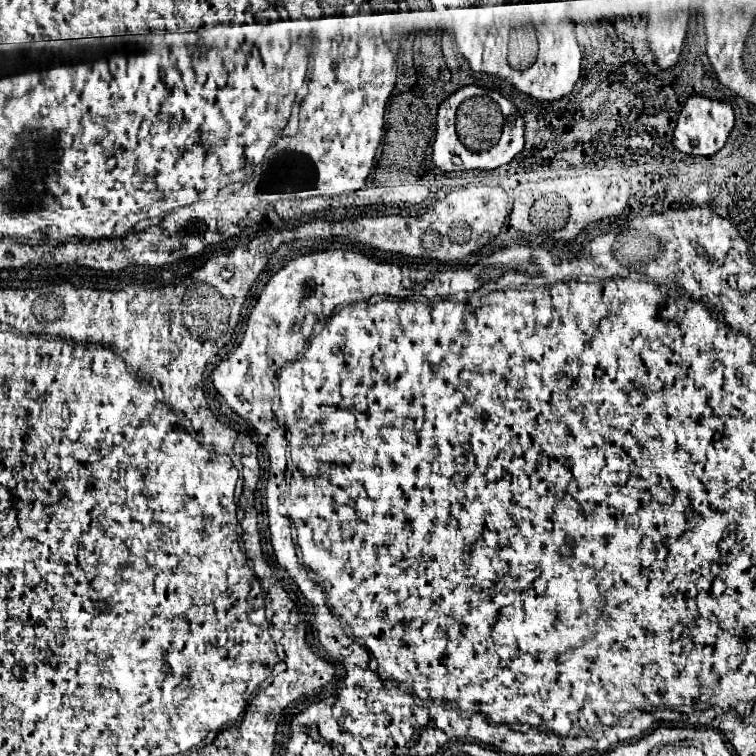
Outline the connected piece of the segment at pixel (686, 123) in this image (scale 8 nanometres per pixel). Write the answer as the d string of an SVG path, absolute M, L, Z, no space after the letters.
M693 95L693 97L687 99L687 103L683 105L683 109L679 113L677 127L673 131L673 145L683 155L709 157L725 145L733 123L735 123L735 115L733 115L731 105L727 105L723 101L717 101L717 99L703 97L703 95Z

